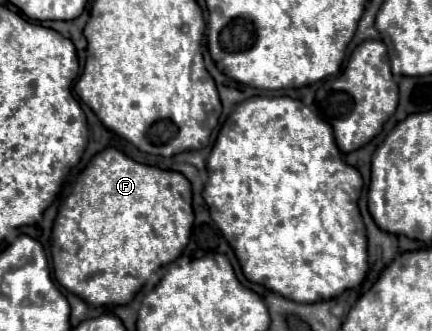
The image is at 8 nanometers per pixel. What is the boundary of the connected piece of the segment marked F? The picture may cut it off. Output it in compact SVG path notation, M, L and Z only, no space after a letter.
M107 147L77 175L73 191L61 205L53 225L51 257L59 285L93 307L125 305L161 265L175 261L189 243L193 225L191 183L177 171L137 163L123 151Z

